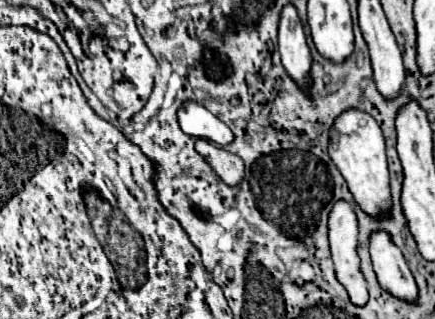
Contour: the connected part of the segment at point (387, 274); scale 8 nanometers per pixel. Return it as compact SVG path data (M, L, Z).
M383 231L371 235L371 261L377 275L379 287L399 301L417 303L419 287L397 247L393 247L391 237Z

